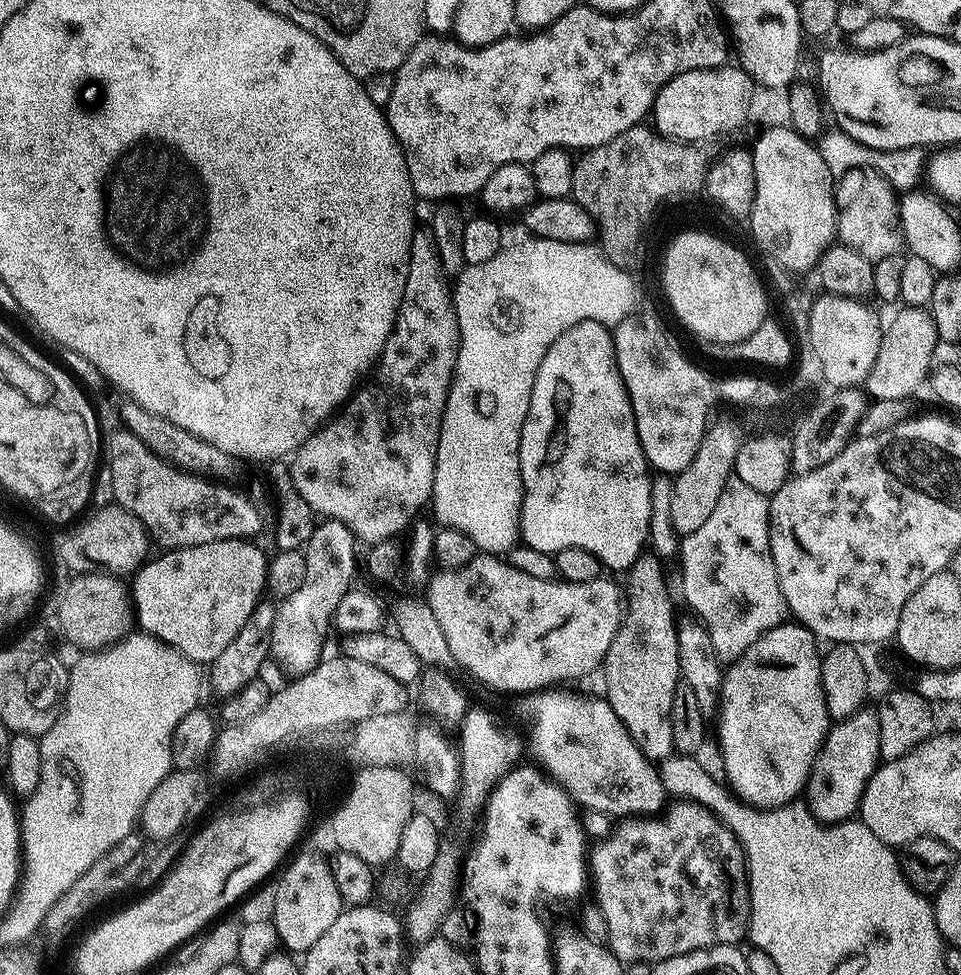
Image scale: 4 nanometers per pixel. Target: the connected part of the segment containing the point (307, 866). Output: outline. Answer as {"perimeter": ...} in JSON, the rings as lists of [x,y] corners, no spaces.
{"perimeter":[[[304,852],[290,864],[283,869],[284,873],[279,873],[281,876],[272,896],[270,919],[276,927],[280,944],[288,947],[285,949],[289,953],[303,954],[318,942],[318,938],[322,938],[322,934],[326,934],[326,930],[330,930],[330,926],[334,926],[334,922],[338,922],[346,905],[338,894],[338,882],[334,882],[329,857],[327,860],[316,852]]]}

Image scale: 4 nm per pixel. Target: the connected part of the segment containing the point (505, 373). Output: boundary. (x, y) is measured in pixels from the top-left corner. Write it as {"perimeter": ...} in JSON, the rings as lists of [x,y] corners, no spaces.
{"perimeter":[[[527,238],[521,244],[501,247],[494,258],[481,264],[467,265],[454,280],[452,288],[452,305],[456,308],[458,330],[460,331],[460,348],[456,352],[456,373],[452,376],[452,385],[446,398],[444,417],[440,427],[440,437],[436,447],[436,469],[434,470],[434,486],[430,509],[436,515],[437,525],[453,528],[470,538],[477,549],[484,554],[507,554],[517,547],[521,539],[520,511],[524,505],[524,483],[520,473],[520,435],[522,426],[526,422],[526,414],[530,406],[530,394],[534,386],[534,378],[538,374],[538,366],[546,354],[546,350],[570,326],[583,320],[597,320],[605,326],[621,324],[628,316],[637,311],[636,308],[636,280],[631,271],[614,266],[608,257],[601,254],[595,247],[588,244],[567,244],[561,240],[542,240]]]}

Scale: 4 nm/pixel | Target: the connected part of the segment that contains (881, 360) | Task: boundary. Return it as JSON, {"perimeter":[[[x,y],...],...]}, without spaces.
{"perimeter":[[[903,305],[894,320],[881,335],[878,358],[865,380],[867,393],[875,400],[909,399],[927,381],[934,362],[936,346],[940,344],[937,327],[925,307]]]}

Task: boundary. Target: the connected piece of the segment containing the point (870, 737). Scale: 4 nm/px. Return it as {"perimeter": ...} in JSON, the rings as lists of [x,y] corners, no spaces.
{"perimeter":[[[861,710],[845,720],[835,721],[829,727],[812,773],[808,776],[806,807],[813,820],[824,826],[851,821],[860,811],[860,799],[864,797],[870,778],[876,773],[880,760],[878,720],[875,711]]]}

